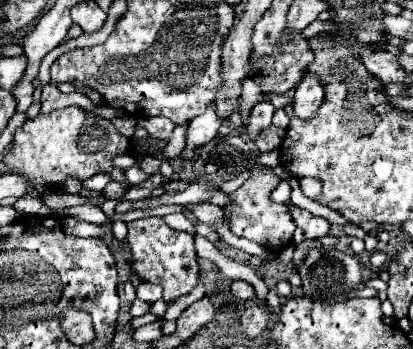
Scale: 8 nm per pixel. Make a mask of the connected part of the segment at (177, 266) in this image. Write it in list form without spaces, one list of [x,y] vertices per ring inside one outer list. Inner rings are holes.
[[[143,218],[143,220],[133,220],[127,223],[127,242],[132,253],[133,268],[137,272],[139,278],[145,278],[149,282],[161,284],[163,286],[163,300],[169,304],[173,300],[177,300],[183,294],[189,294],[197,282],[199,282],[199,264],[197,264],[197,254],[195,254],[195,238],[189,232],[179,232],[169,228],[163,218],[159,218],[159,222],[151,220],[151,218]]]

